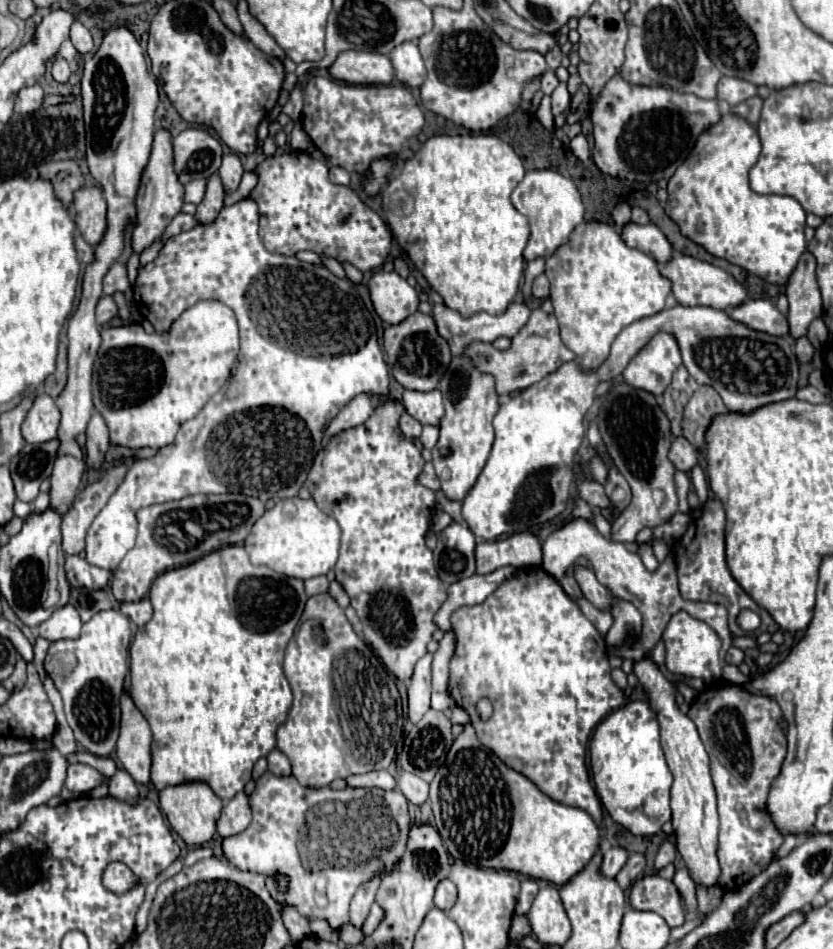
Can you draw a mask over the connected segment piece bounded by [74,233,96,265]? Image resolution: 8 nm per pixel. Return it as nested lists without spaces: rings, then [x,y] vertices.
[[[76,233],[76,237],[74,237],[74,243],[76,243],[76,251],[78,251],[78,259],[82,261],[82,263],[94,263],[94,259],[96,259],[96,255],[94,255],[94,247],[90,247],[84,239],[82,239],[82,235],[80,233]]]

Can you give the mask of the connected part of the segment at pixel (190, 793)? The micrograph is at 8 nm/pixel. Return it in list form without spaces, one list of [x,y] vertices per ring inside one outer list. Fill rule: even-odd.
[[[184,783],[160,791],[160,809],[166,815],[170,827],[182,837],[186,845],[200,847],[212,841],[212,837],[216,835],[216,821],[222,811],[222,801],[204,783]]]

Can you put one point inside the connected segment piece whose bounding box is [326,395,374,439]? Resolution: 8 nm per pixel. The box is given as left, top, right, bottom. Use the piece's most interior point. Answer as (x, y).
(360, 408)

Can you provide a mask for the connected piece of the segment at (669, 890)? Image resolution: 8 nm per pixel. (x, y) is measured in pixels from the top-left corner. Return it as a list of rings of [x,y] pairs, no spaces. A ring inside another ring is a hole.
[[[660,875],[638,879],[630,891],[630,905],[640,911],[654,911],[662,915],[670,927],[680,927],[686,921],[676,885]]]

